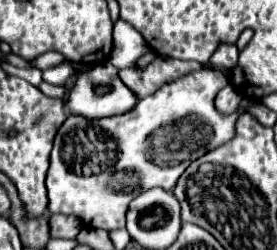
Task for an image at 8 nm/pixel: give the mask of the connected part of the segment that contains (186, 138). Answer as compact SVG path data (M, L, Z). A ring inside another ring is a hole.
M202 68L200 72L192 72L192 74L186 74L184 78L178 78L174 82L168 82L164 84L158 92L154 92L152 96L146 96L142 98L132 110L128 110L126 114L120 114L120 116L110 116L110 118L100 118L100 120L88 120L88 118L80 118L80 116L68 116L66 122L62 124L62 128L58 130L56 138L54 138L54 148L52 148L52 154L50 154L50 168L48 168L48 174L46 174L46 188L48 188L48 212L50 214L66 214L66 216L74 216L78 220L82 220L86 226L90 228L102 228L102 230L118 230L118 228L124 228L126 220L126 210L128 210L128 204L132 202L132 198L142 192L142 190L148 190L148 188L164 188L164 190L172 190L176 186L176 180L182 176L182 172L186 170L186 166L190 162L194 162L196 158L204 156L208 150L214 150L216 146L222 146L224 142L228 142L234 134L234 124L236 124L236 118L240 114L232 114L232 116L224 116L220 114L216 108L214 108L214 98L216 94L224 88L226 84L226 78L222 72L218 70L210 70L210 68Z

